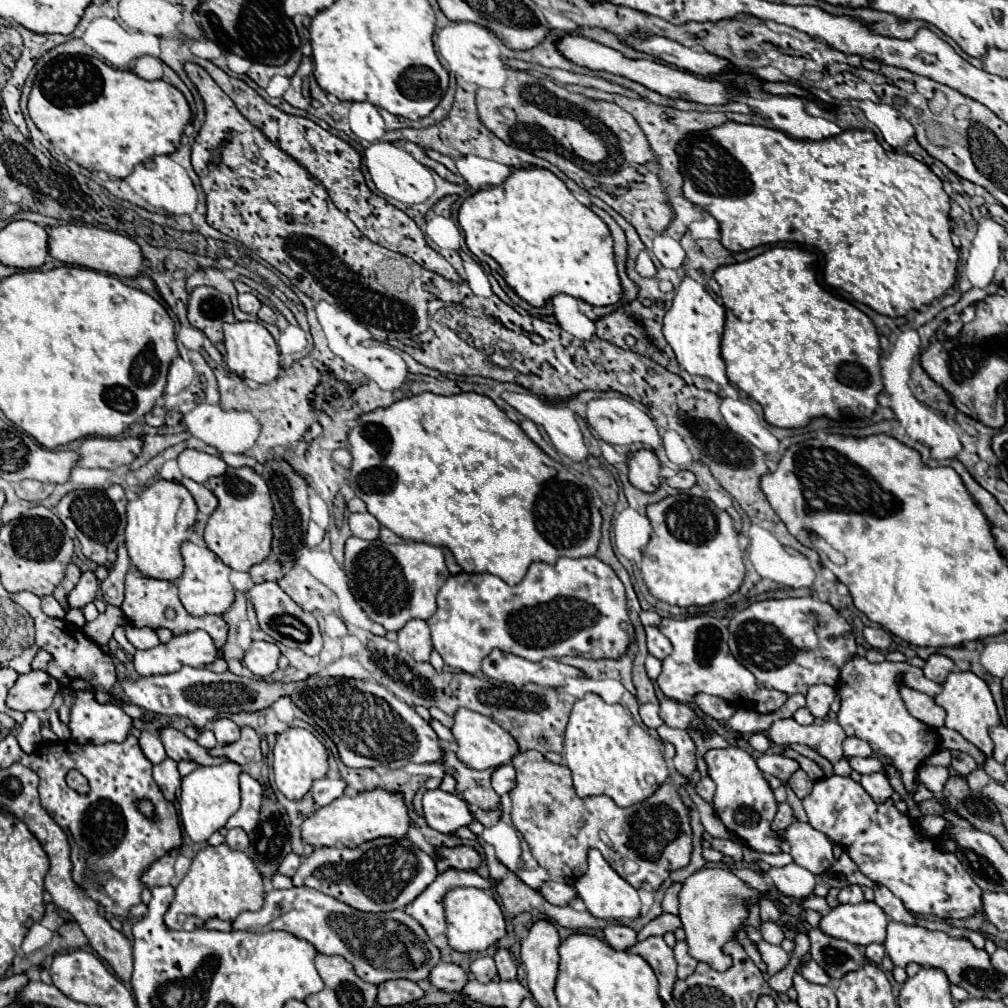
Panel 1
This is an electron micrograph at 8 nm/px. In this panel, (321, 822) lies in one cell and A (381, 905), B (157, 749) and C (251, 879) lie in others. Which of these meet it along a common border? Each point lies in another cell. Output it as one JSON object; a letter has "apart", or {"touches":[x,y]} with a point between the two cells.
{"A":{"touches":[361,844]},"B":"apart","C":"apart"}

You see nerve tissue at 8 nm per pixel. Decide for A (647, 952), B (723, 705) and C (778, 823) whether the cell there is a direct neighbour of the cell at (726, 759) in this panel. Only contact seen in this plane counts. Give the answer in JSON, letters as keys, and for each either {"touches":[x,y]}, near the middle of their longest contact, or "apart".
{"A":"apart","B":"apart","C":{"touches":[773,819]}}

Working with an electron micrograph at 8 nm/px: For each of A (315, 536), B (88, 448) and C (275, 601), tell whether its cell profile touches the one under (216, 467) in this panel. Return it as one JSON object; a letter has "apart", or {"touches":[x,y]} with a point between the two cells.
{"A":"apart","B":"apart","C":"apart"}

